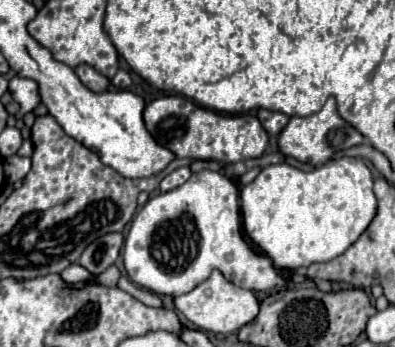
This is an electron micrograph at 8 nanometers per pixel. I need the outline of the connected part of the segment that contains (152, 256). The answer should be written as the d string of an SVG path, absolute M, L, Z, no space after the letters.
M200 170L190 176L190 180L170 192L152 196L132 220L132 226L124 244L124 268L136 284L148 288L154 294L164 296L182 296L194 290L198 284L210 278L212 270L220 270L226 280L234 282L246 290L272 290L284 286L286 280L276 272L272 260L264 254L258 254L242 236L240 220L240 190L234 180L226 174L214 170Z

